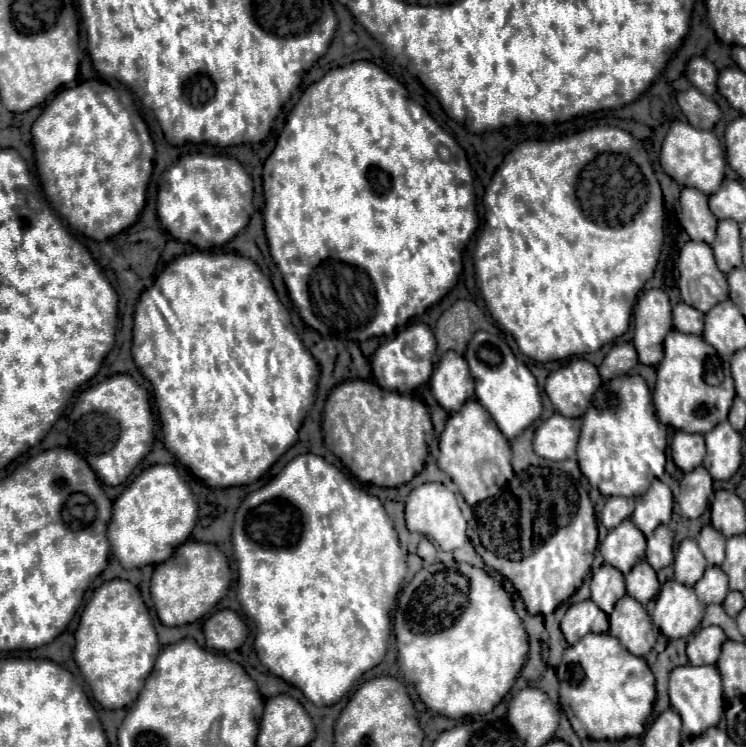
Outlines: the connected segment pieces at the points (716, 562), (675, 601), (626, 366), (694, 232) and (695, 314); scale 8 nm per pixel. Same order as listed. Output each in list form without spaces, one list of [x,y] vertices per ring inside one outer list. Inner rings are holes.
[[[704,526],[696,540],[698,540],[698,546],[700,546],[700,550],[704,552],[704,556],[708,560],[708,566],[720,566],[724,562],[726,538],[720,532],[716,532],[716,528]]]
[[[668,580],[656,598],[652,622],[670,640],[686,638],[700,626],[704,608],[706,606],[700,604],[692,588],[676,580]]]
[[[616,344],[600,364],[602,380],[612,380],[612,376],[628,374],[636,366],[636,348],[632,344]]]
[[[684,188],[680,194],[682,218],[680,224],[688,232],[688,236],[696,242],[712,244],[716,238],[716,216],[712,216],[708,208],[708,196],[704,196],[696,188]]]
[[[678,302],[674,306],[674,310],[672,310],[672,322],[674,322],[674,328],[680,330],[680,332],[702,336],[704,314],[698,312],[696,308],[684,304],[684,302]]]

